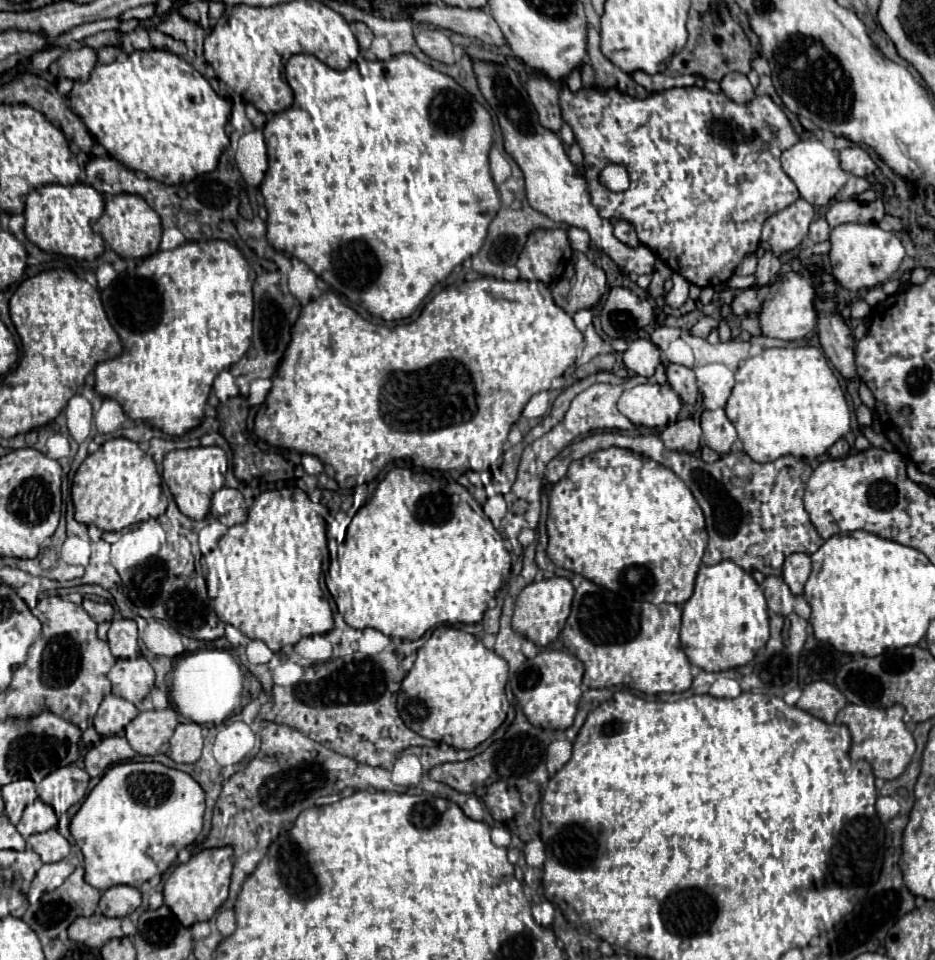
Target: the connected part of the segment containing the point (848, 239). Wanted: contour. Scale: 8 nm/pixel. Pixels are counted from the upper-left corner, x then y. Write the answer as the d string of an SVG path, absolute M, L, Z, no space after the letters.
M845 223L831 231L829 259L831 259L833 275L835 275L837 283L849 291L883 285L899 269L905 255L907 253L905 253L901 239L893 231L883 231L881 227L877 227L873 223L867 223L867 225Z

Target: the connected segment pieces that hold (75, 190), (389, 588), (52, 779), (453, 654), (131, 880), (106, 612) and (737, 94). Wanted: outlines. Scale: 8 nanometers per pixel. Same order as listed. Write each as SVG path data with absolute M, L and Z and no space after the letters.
M43 185L27 195L25 235L43 251L95 261L103 253L103 237L93 231L93 223L103 213L103 195L91 185Z
M391 469L385 479L377 485L373 497L369 503L365 503L355 516L353 521L347 527L346 535L343 540L334 541L334 525L328 526L327 532L330 531L328 538L328 550L330 556L330 566L326 574L326 585L337 605L339 613L343 615L345 623L353 629L367 629L373 627L381 633L385 633L387 637L393 639L421 639L423 633L439 623L447 623L447 625L455 625L455 623L479 623L483 619L483 613L487 611L487 603L489 599L495 597L495 593L504 583L506 573L509 573L512 566L512 556L505 549L505 541L503 537L497 533L497 529L493 527L493 523L484 515L482 506L476 502L469 491L465 487L461 487L455 481L447 481L447 479L435 479L433 475L415 475L411 469Z
M67 765L49 773L37 785L37 795L43 803L51 805L57 815L63 815L71 805L85 799L87 785L89 785L87 771L77 765Z
M441 625L433 631L433 635L425 641L425 645L417 651L417 659L413 669L407 673L401 685L397 709L401 719L409 729L419 733L421 737L443 741L457 749L473 749L485 739L489 739L495 729L506 719L510 703L505 694L508 680L508 664L495 651L487 649L481 639L471 633L465 633L455 627Z
M119 763L113 765L95 789L87 795L77 815L71 819L71 835L85 857L85 881L95 889L109 889L113 885L141 887L153 875L161 875L177 857L177 853L195 841L203 827L205 793L199 783L177 769L161 763Z
M83 601L83 609L95 619L95 623L103 623L103 621L111 621L113 619L113 607L109 603L97 603L97 601Z
M727 73L721 81L721 91L733 101L751 101L755 97L755 89L743 73Z

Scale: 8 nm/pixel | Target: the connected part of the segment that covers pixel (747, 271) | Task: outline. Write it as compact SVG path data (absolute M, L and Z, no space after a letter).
M747 255L741 265L737 267L737 273L739 275L753 275L755 273L755 267L757 267L757 257L755 255Z

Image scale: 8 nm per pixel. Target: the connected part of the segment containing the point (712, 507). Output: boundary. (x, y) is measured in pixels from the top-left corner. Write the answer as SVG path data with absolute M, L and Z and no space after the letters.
M617 431L593 433L577 443L565 447L545 471L547 487L565 477L567 467L575 459L583 459L585 455L609 449L609 447L625 447L641 453L669 469L673 469L683 483L695 495L699 507L705 513L709 545L703 557L705 565L715 565L723 559L729 559L743 567L745 571L761 571L763 575L781 575L781 567L787 555L791 553L815 553L823 539L813 527L805 507L803 507L803 491L809 481L813 469L793 455L779 457L771 463L755 463L747 453L727 453L721 455L715 463L705 463L701 457L693 453L679 453L665 449L663 441L657 435L637 435L629 437Z

